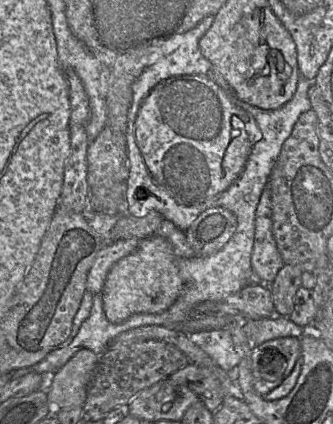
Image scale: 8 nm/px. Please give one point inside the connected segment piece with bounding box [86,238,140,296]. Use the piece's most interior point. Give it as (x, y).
(108, 256)

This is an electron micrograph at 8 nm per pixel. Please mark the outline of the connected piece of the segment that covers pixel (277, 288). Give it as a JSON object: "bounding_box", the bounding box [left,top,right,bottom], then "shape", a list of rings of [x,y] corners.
{"bounding_box":[270,264,303,317],"shape":[[[286,264],[278,272],[270,285],[275,308],[275,316],[289,317],[294,305],[294,297],[301,286],[303,270],[297,265]]]}

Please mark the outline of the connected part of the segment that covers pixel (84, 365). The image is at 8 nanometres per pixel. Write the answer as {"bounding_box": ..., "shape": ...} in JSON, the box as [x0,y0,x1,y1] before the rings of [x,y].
{"bounding_box":[47,348,98,408],"shape":[[[82,348],[57,369],[47,392],[51,405],[56,408],[83,406],[97,361],[98,355]]]}

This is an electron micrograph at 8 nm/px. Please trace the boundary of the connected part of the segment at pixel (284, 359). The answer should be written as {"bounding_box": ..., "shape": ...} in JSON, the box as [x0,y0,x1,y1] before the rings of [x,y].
{"bounding_box":[251,337,301,397],"shape":[[[300,337],[269,340],[251,350],[253,388],[261,397],[279,386],[301,358]]]}

